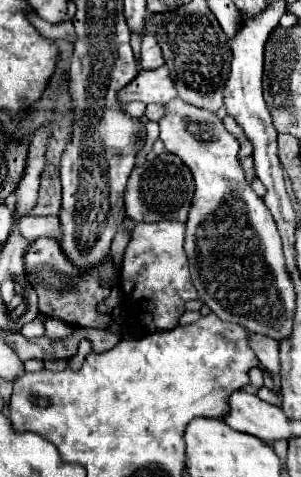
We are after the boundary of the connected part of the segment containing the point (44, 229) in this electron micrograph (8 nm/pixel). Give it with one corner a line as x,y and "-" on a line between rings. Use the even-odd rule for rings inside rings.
23,217
19,219
19,233
27,239
27,241
35,241
39,237
53,237
59,239
61,237
61,225
57,217

